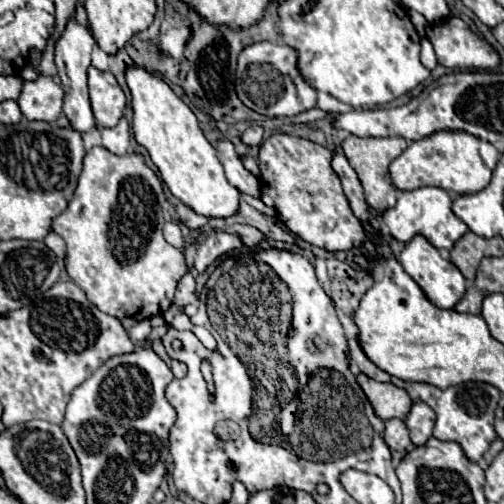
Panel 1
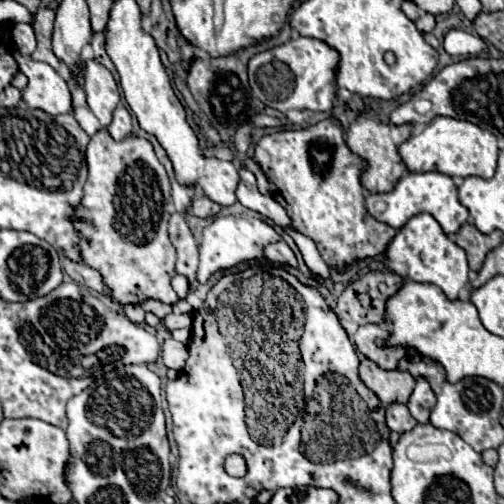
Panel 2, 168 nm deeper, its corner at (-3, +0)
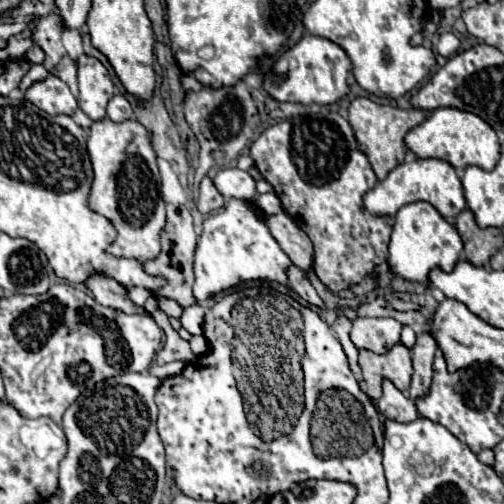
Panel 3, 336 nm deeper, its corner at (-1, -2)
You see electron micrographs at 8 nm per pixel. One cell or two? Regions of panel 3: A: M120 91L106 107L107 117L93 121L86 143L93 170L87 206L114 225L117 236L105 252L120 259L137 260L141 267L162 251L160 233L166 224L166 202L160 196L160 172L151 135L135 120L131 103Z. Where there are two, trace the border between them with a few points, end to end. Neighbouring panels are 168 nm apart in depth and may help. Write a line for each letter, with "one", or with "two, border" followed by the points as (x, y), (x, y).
A: two, border (106, 117), (116, 122), (134, 119)

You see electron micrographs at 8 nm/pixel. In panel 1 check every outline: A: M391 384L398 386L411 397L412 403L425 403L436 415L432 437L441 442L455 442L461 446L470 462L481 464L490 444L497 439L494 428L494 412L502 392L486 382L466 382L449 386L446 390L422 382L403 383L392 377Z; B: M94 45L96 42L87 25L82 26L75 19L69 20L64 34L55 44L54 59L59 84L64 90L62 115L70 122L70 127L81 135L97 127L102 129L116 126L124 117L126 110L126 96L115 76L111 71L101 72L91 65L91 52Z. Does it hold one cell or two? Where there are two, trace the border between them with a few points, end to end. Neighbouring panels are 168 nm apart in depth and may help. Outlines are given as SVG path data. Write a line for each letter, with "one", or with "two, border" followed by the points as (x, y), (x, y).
A: one
B: two, border (91, 67), (87, 70), (87, 91), (92, 116), (98, 126)

